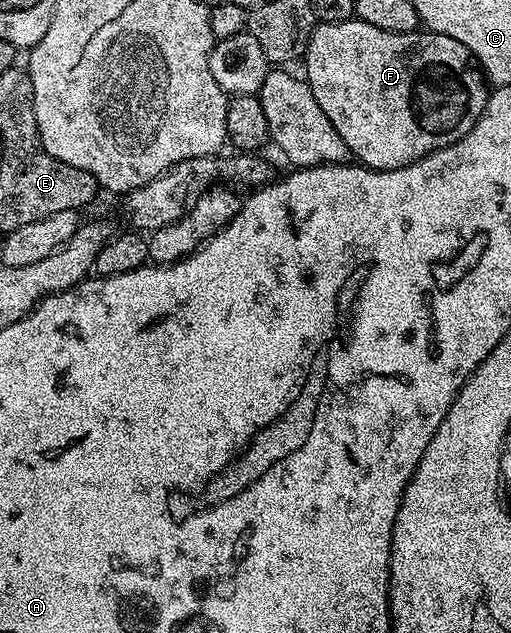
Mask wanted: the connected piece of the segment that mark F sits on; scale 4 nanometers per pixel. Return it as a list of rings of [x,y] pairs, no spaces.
[[[355,17],[341,23],[320,23],[316,26],[312,30],[308,49],[302,56],[303,63],[305,71],[303,74],[306,76],[309,89],[314,93],[314,101],[318,101],[318,105],[322,105],[322,113],[326,113],[326,117],[330,117],[330,125],[334,125],[334,129],[338,129],[338,137],[342,137],[342,141],[346,141],[349,152],[353,156],[357,155],[360,158],[357,160],[373,171],[393,171],[426,157],[432,151],[454,145],[454,141],[466,137],[466,133],[470,133],[470,129],[474,129],[490,94],[490,87],[486,82],[484,72],[480,70],[476,60],[466,49],[466,45],[462,45],[454,37],[446,37],[442,33],[434,33],[427,29],[417,29],[410,33],[390,33],[386,29],[378,29],[378,25],[370,25]]]

